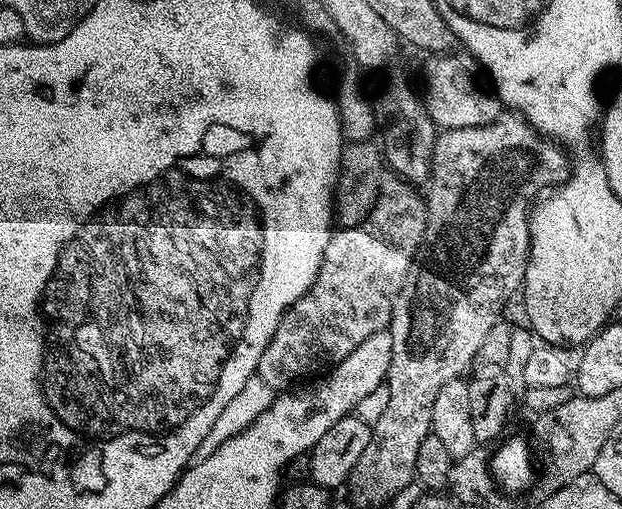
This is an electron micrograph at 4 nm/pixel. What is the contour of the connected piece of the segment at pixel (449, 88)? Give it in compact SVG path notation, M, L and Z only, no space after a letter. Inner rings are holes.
M452 50L446 54L432 55L428 60L431 61L423 72L423 84L427 87L425 103L429 118L434 122L436 129L485 126L504 115L505 105L485 83L484 73L474 56L463 50Z

